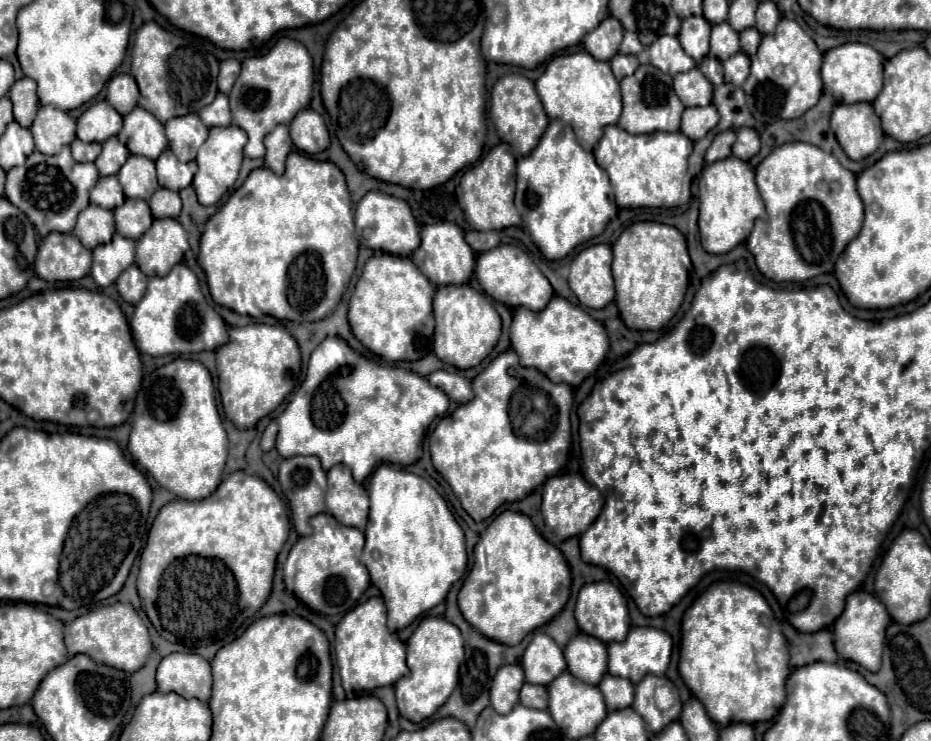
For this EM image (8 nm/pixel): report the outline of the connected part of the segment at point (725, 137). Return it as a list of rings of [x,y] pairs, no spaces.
[[[728,129],[728,133],[718,133],[712,141],[712,145],[706,151],[706,163],[714,163],[718,159],[726,159],[732,153],[732,145],[736,141],[736,131]]]

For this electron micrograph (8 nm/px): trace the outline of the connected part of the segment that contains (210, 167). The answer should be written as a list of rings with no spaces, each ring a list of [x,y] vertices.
[[[230,125],[224,129],[210,129],[206,143],[198,149],[198,157],[196,157],[198,171],[194,175],[196,195],[202,205],[214,205],[236,183],[238,173],[240,173],[240,165],[244,159],[246,141],[248,141],[248,135],[236,125]]]

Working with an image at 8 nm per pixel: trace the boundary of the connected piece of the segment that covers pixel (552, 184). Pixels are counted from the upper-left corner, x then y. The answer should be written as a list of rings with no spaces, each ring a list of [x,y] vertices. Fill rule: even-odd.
[[[554,119],[532,151],[517,162],[516,209],[534,245],[546,259],[556,261],[566,257],[574,247],[598,237],[619,208],[607,172],[574,139],[570,125]]]

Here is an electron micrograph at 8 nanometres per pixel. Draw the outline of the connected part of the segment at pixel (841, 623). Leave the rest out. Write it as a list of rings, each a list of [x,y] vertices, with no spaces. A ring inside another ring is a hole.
[[[856,591],[846,597],[846,609],[834,623],[834,647],[836,653],[844,659],[850,659],[864,669],[876,673],[882,663],[882,649],[885,645],[886,627],[890,625],[888,611],[884,605],[866,591]]]

